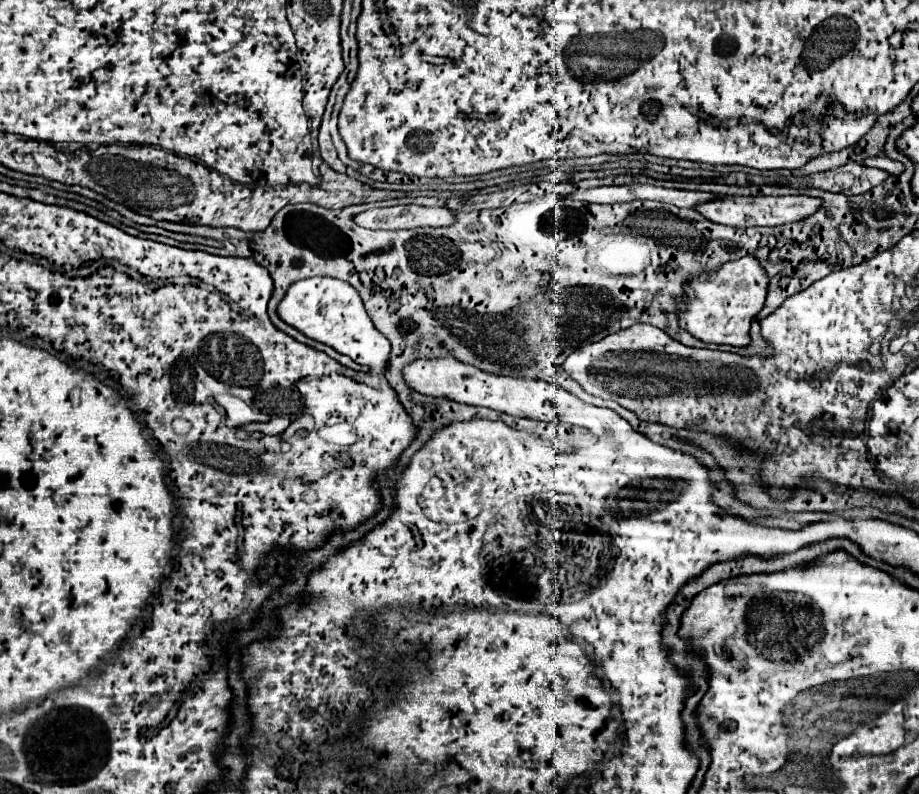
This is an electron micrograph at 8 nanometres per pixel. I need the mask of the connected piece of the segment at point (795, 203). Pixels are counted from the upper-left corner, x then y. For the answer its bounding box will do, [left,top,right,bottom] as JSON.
[696,196,820,228]

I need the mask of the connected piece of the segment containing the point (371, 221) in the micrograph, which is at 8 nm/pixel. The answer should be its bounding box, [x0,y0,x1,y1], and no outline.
[356,206,454,230]

